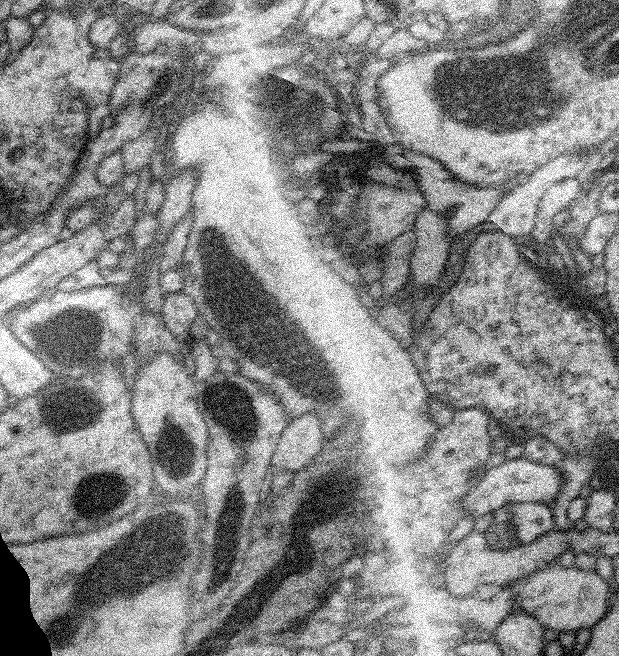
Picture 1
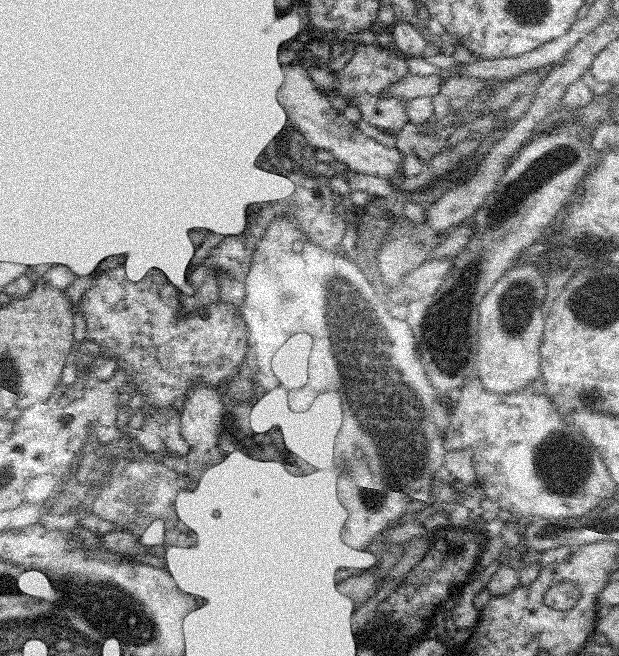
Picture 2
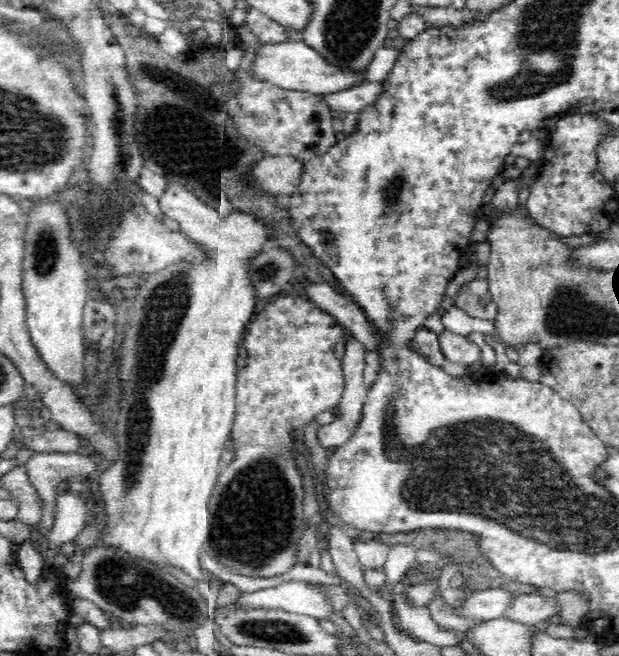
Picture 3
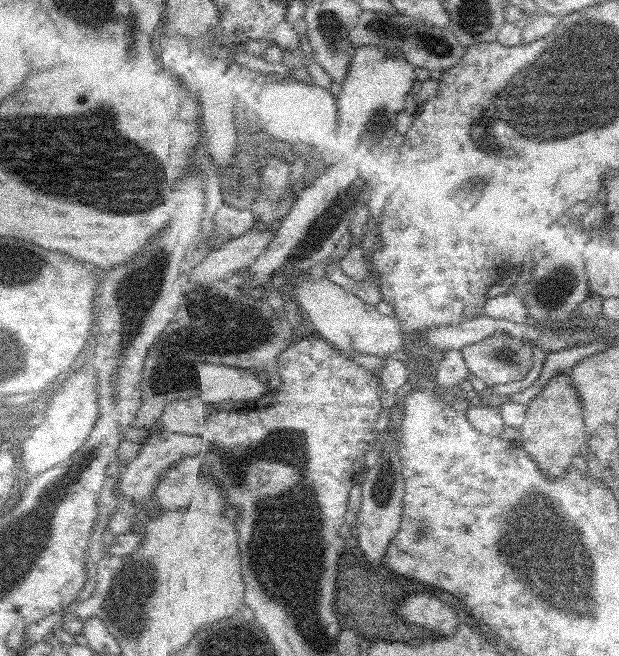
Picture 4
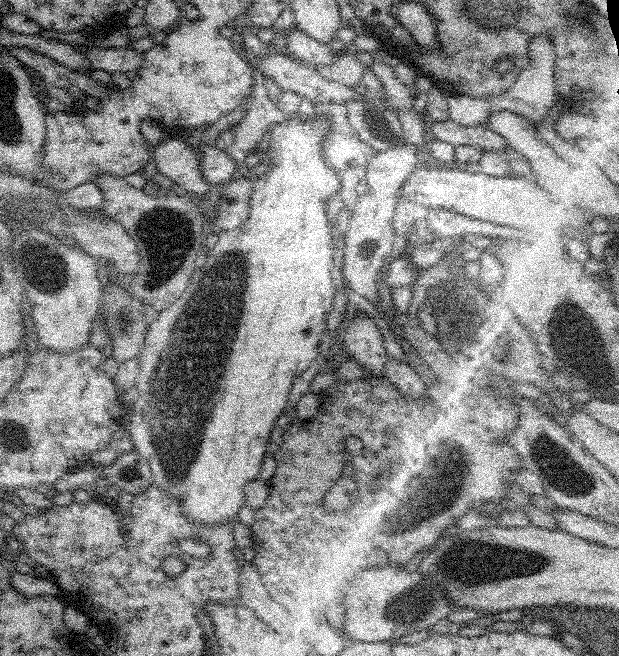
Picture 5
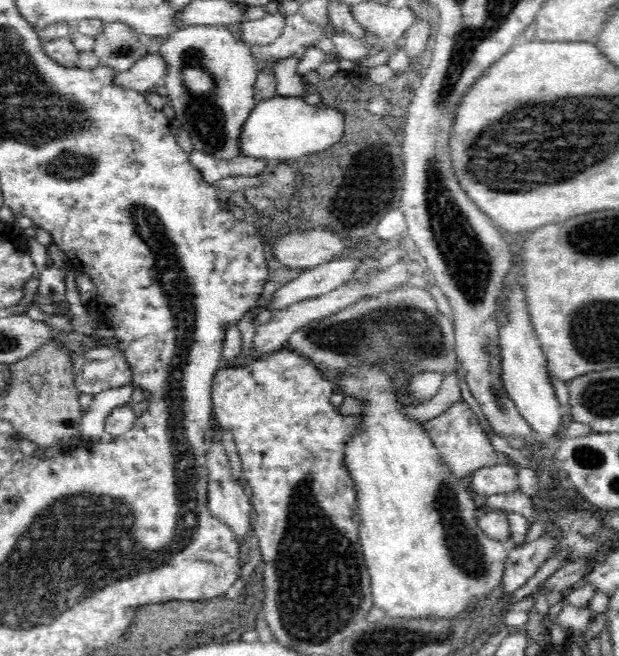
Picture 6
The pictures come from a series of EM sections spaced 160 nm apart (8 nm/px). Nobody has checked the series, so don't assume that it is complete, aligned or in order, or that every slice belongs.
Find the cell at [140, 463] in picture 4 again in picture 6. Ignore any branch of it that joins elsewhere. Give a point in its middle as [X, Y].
[503, 480]

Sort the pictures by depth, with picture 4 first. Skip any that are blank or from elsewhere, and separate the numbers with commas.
4, 6, 3, 1, 2, 5

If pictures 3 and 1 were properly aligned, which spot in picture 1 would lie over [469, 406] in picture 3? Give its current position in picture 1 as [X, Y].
[543, 147]

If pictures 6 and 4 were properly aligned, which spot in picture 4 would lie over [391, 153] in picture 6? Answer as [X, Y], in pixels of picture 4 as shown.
[216, 145]

